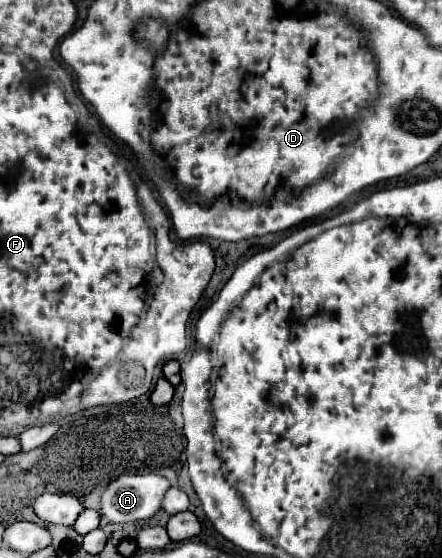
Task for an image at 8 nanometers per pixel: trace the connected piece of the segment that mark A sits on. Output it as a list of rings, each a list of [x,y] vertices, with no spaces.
[[[124,473],[118,479],[114,479],[114,483],[110,483],[102,493],[100,515],[112,523],[150,519],[162,507],[162,499],[168,489],[170,489],[168,479],[158,473]]]

